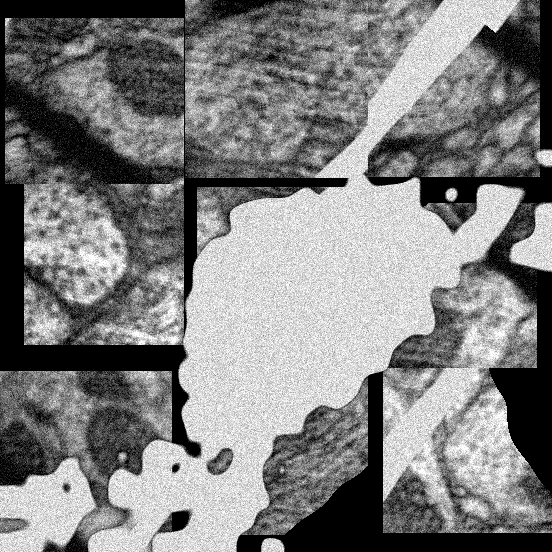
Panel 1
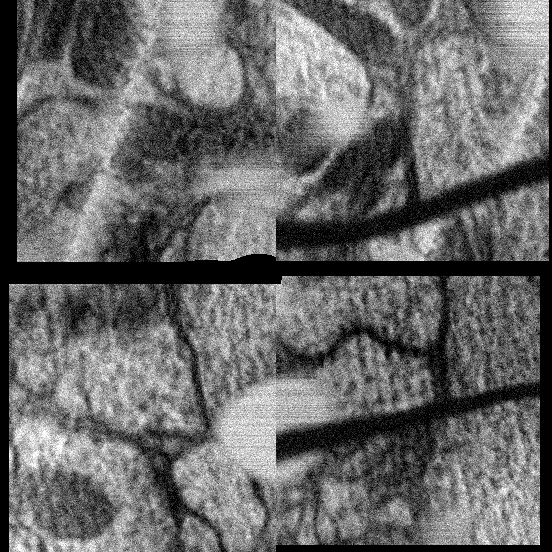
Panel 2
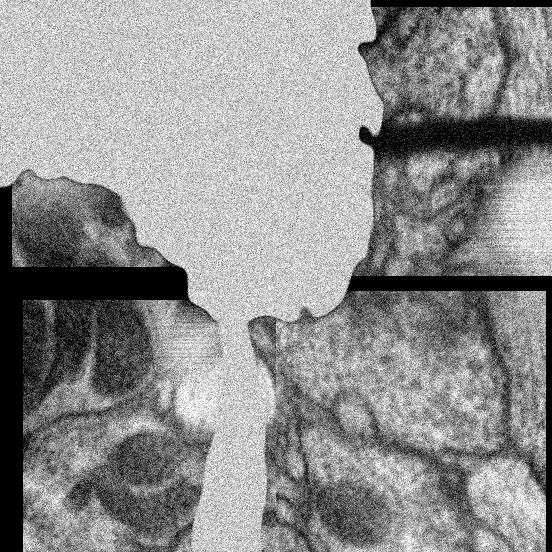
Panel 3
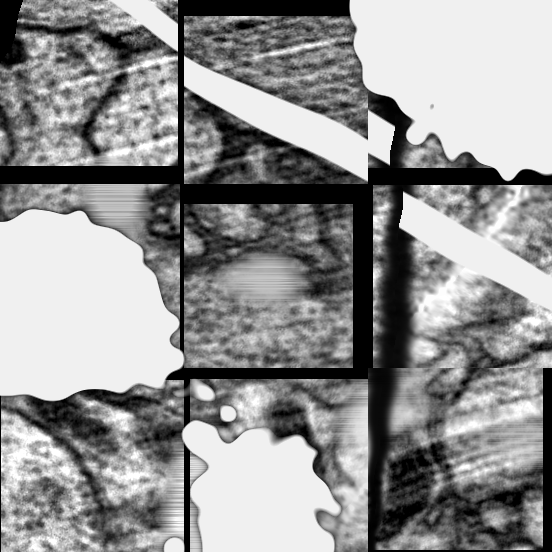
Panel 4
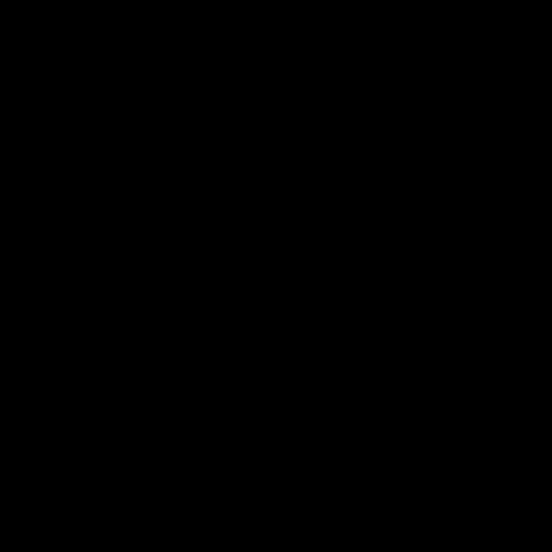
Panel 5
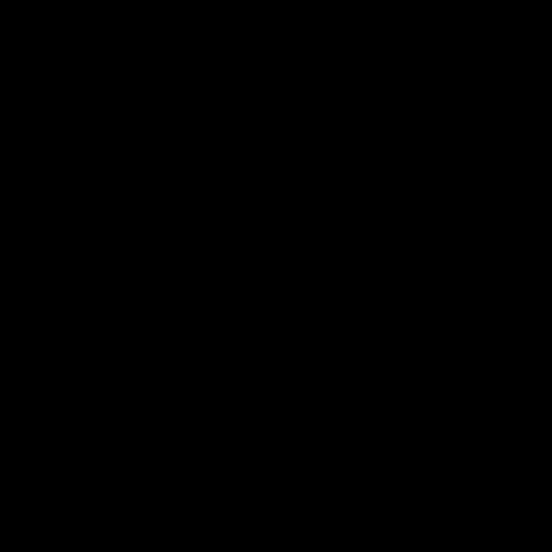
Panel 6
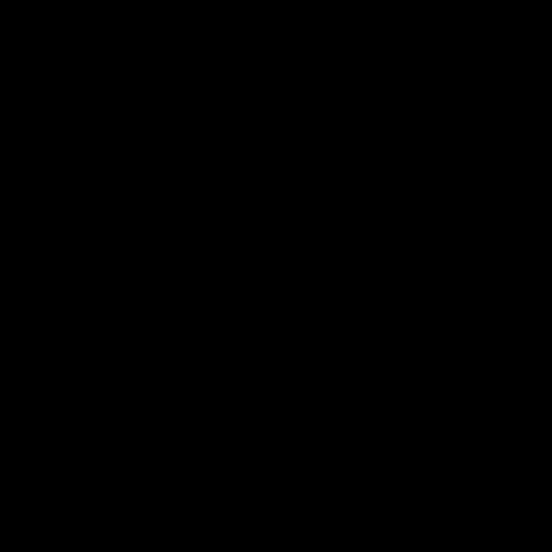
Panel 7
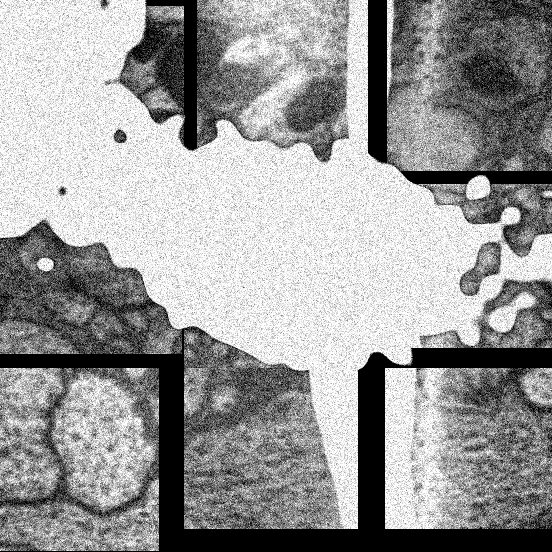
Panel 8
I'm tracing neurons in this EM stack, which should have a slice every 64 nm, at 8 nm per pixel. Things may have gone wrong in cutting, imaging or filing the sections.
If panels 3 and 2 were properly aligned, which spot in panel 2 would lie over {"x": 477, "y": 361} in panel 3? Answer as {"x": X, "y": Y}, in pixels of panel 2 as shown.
{"x": 166, "y": 340}

